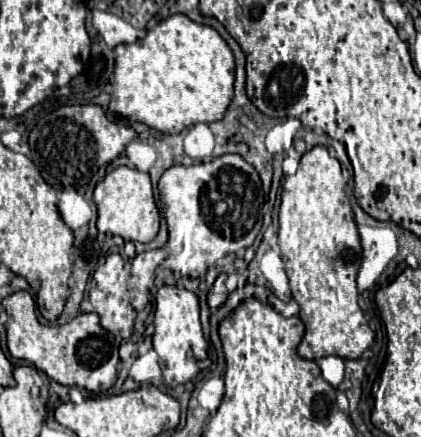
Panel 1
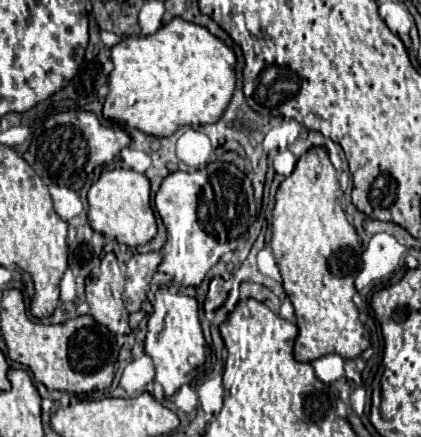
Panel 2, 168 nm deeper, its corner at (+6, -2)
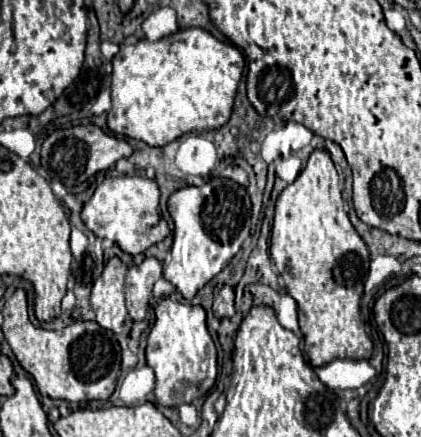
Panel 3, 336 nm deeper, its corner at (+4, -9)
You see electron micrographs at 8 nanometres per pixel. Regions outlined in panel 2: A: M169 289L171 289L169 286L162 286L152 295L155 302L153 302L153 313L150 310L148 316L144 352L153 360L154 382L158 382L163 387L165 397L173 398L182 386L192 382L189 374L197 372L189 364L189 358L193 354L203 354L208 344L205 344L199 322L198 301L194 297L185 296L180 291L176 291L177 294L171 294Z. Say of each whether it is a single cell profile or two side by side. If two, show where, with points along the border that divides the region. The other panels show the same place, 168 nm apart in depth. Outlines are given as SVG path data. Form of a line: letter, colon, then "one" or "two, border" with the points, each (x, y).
A: one

